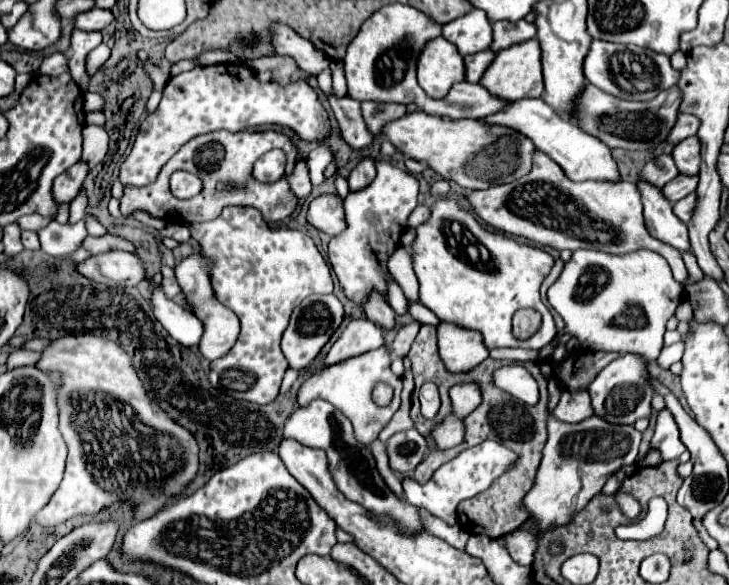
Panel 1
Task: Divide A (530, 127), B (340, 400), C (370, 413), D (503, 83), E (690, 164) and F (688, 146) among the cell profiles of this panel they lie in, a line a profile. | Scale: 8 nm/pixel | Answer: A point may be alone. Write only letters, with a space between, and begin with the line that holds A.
A
B C
D
E F

